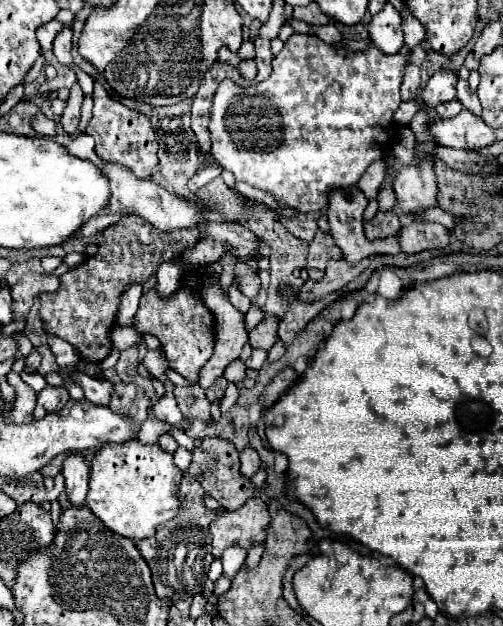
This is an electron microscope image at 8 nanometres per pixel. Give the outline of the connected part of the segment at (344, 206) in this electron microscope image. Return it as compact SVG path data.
M350 186L346 190L336 190L330 196L330 204L328 204L328 222L330 222L330 232L334 242L340 246L342 256L346 260L350 260L352 264L360 262L362 258L370 256L370 254L398 254L400 252L400 244L398 244L398 236L392 236L385 239L377 239L370 241L364 236L364 228L362 228L362 214L368 206L366 196L362 194L360 188Z

